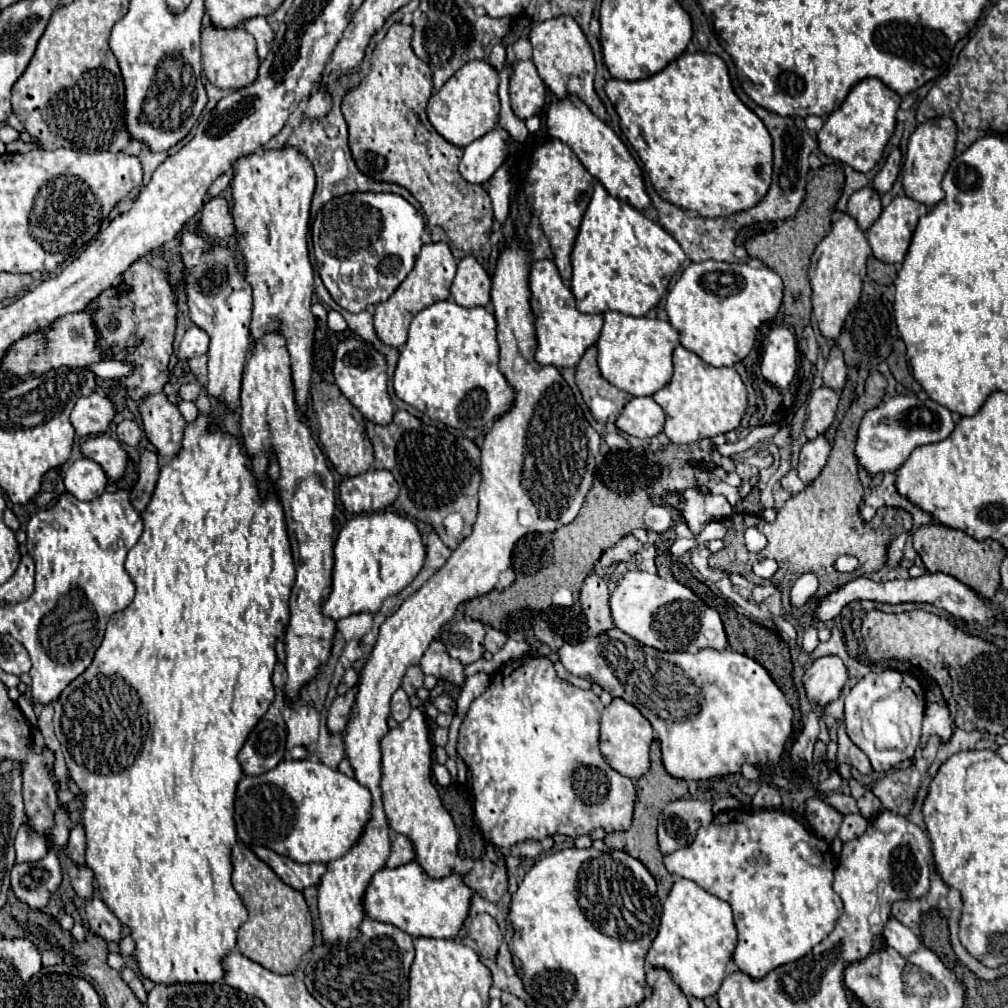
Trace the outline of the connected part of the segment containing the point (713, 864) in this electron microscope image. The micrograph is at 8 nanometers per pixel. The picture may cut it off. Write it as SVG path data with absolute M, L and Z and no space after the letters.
M731 809L717 813L711 825L699 827L691 845L665 855L663 861L671 875L695 881L699 887L731 905L737 927L737 945L731 959L741 973L747 973L755 981L765 977L771 969L807 955L831 933L841 913L841 903L839 899L835 903L835 891L831 889L835 863L829 843L823 843L821 837L807 831L797 819L783 811L751 809L741 813Z

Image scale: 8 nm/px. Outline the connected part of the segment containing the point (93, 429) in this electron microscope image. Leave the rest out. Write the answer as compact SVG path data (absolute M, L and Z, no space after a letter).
M91 393L81 397L71 413L71 425L75 427L77 437L85 439L87 435L99 435L109 429L109 423L115 415L113 403L101 393Z

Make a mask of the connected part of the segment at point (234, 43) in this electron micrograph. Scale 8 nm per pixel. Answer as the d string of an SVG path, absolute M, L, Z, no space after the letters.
M203 19L201 27L201 61L207 79L221 89L239 89L249 85L257 75L257 55L255 55L255 39L243 29L215 29L209 19Z

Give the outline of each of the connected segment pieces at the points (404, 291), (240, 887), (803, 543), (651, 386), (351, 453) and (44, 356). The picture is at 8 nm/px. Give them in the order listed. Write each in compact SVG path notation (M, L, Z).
M429 243L421 247L419 257L415 259L415 267L411 273L405 277L405 281L397 287L397 291L383 303L375 305L375 315L373 315L373 325L375 333L381 343L391 345L391 347L403 347L407 341L407 329L411 319L425 307L443 301L449 297L449 287L455 277L455 259L445 243Z
M243 843L233 847L233 887L249 917L237 931L237 949L273 973L295 973L303 955L313 947L313 919L301 891L285 885L271 867Z
M877 371L871 373L871 377L865 383L865 393L851 403L849 411L845 413L845 417L837 429L827 465L823 467L823 471L819 473L819 477L811 485L807 485L801 493L789 497L787 503L781 509L777 509L777 519L773 523L767 523L765 519L761 519L757 515L749 515L749 513L735 513L735 515L723 519L723 525L727 529L727 533L723 537L725 547L723 547L723 551L715 553L715 557L709 557L711 569L719 569L725 573L739 573L745 579L753 581L755 585L763 583L761 577L753 575L751 555L749 555L745 541L743 541L743 533L751 525L757 527L767 537L767 547L761 551L763 557L771 557L779 565L777 573L771 577L771 583L777 589L781 589L783 601L787 601L787 593L789 593L793 581L797 577L801 577L803 573L815 573L817 575L817 579L821 583L819 585L819 599L827 597L835 589L843 587L847 581L853 581L847 575L837 573L833 569L833 563L839 555L853 555L859 559L859 567L857 567L857 571L853 571L851 577L869 575L869 573L879 571L883 567L885 547L889 545L889 541L893 541L903 531L911 531L911 527L913 527L913 519L907 511L903 511L903 515L899 515L901 509L891 509L891 507L879 509L877 515L869 521L869 523L877 525L879 533L873 531L867 523L863 523L859 519L859 503L863 497L863 487L861 487L859 477L857 477L859 465L857 465L857 459L853 455L855 435L857 435L857 427L859 427L859 421L865 415L865 411L869 411L881 403L883 393L885 393L883 383L885 381L883 381L881 373L877 373Z
M607 311L603 313L603 319L605 325L597 341L597 363L601 375L617 389L635 397L653 395L667 385L673 373L671 353L679 343L679 333L667 321L651 317L631 317L617 311Z
M313 383L311 397L313 409L319 417L319 441L337 473L341 473L343 477L355 477L369 471L373 465L373 447L371 441L367 441L365 419L359 415L359 411L341 395L335 383Z
M89 309L81 313L71 313L61 317L57 323L53 323L49 329L19 339L3 359L1 369L15 373L19 379L25 379L27 375L41 375L49 369L57 369L61 365L67 367L85 367L93 361L101 361L101 349L95 345L97 335L93 329L93 323L89 319Z

